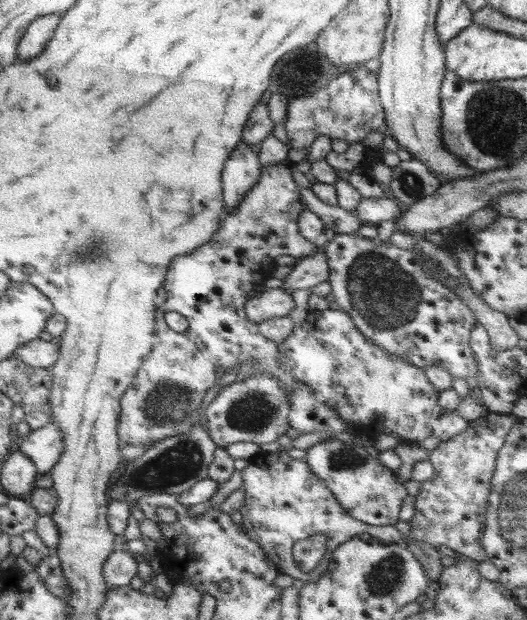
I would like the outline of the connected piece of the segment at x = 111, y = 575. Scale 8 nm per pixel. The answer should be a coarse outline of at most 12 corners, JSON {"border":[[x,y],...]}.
{"border":[[114,551],[104,564],[112,587],[127,587],[139,576],[133,553]]}

